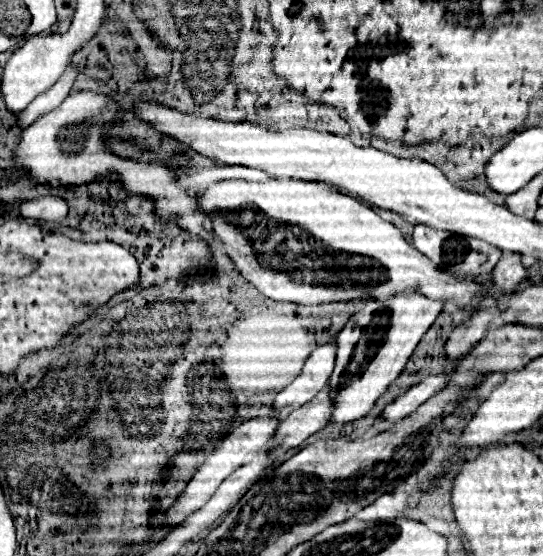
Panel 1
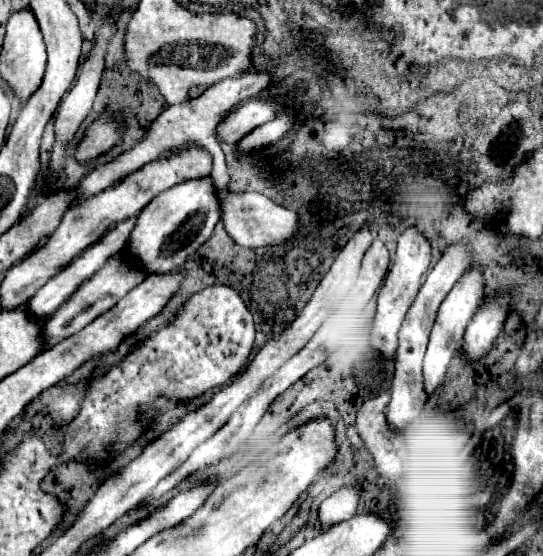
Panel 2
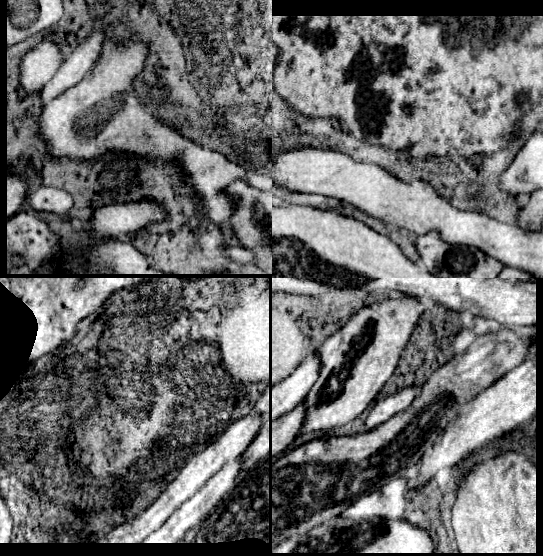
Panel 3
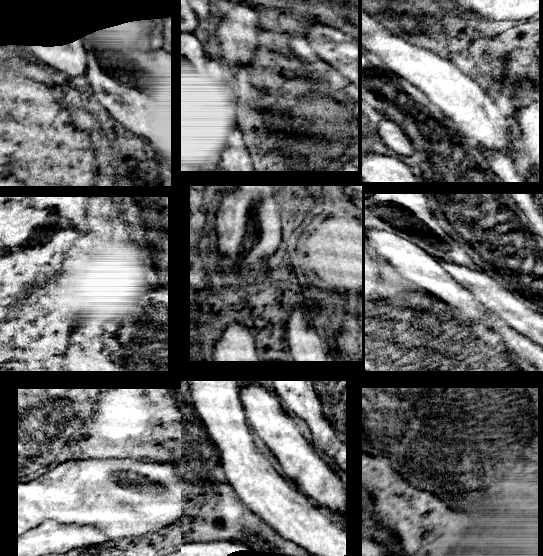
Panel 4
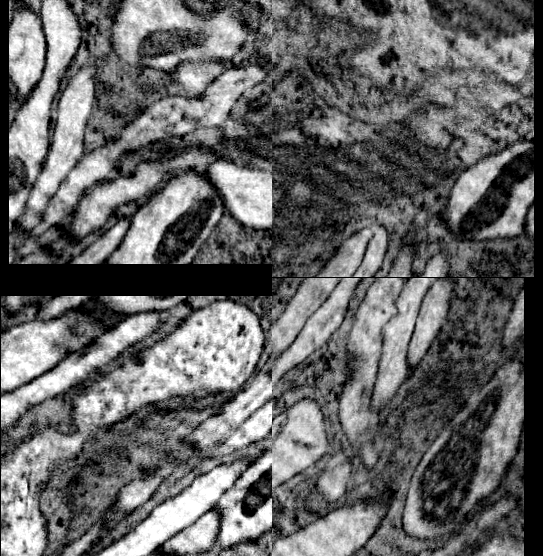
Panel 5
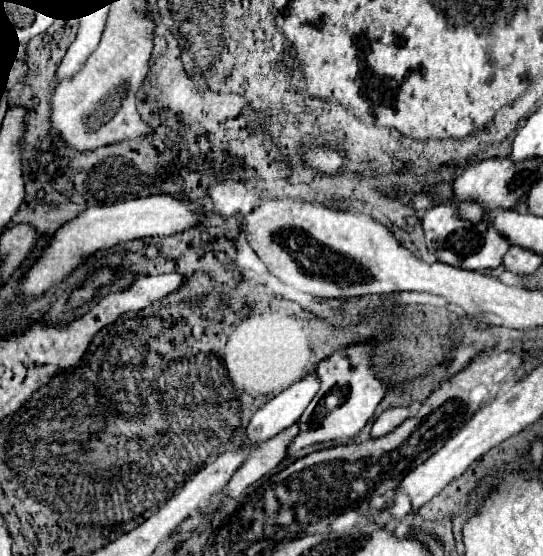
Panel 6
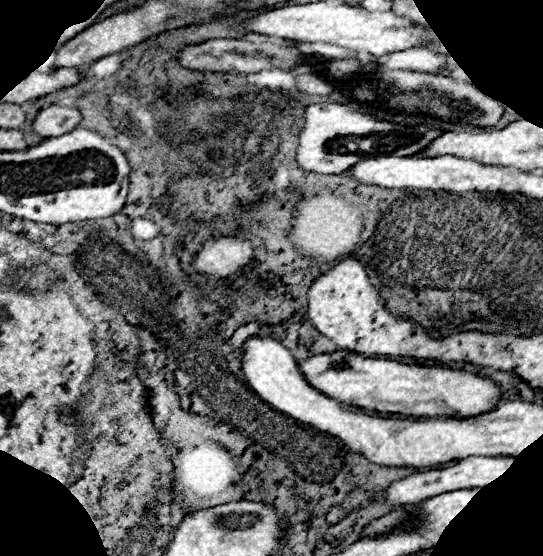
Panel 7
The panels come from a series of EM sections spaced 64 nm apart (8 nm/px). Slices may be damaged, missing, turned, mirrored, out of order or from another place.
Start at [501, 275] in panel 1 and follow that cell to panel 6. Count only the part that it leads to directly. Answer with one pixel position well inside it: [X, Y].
[519, 261]

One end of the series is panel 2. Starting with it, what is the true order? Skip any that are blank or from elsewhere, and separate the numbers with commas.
2, 5, 7, 4, 6, 3, 1

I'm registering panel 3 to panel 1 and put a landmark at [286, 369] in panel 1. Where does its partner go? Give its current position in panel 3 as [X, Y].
[278, 365]

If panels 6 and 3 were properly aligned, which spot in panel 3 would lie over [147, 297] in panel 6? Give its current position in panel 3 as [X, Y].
[144, 284]

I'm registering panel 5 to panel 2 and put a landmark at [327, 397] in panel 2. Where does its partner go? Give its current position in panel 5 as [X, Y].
[310, 393]

